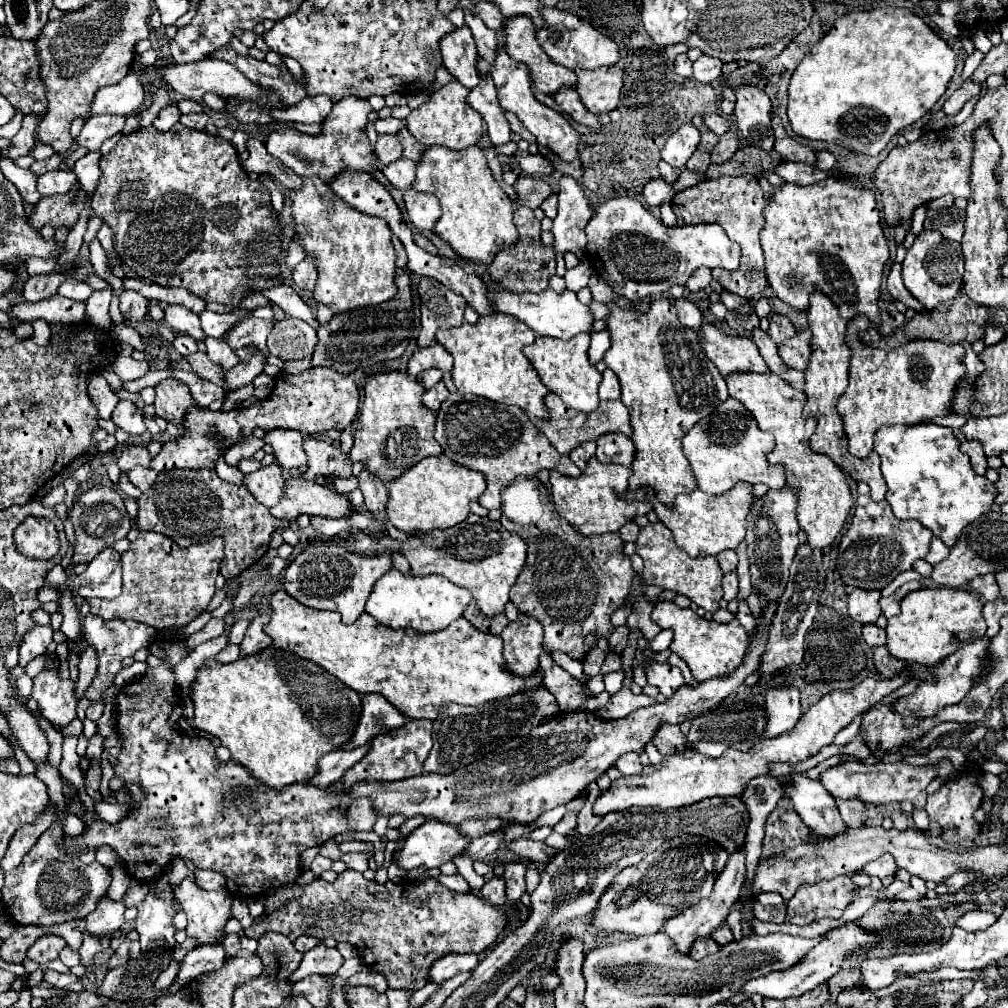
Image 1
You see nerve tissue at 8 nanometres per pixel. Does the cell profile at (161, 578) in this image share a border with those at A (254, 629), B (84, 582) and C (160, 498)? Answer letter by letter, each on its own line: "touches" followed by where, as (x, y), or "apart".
A: apart
B: touches (121, 585)
C: touches (191, 545)

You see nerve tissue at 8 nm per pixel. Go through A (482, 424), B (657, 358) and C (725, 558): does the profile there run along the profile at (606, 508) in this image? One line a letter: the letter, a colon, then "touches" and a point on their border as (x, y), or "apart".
A: touches (565, 474)
B: touches (629, 478)
C: apart

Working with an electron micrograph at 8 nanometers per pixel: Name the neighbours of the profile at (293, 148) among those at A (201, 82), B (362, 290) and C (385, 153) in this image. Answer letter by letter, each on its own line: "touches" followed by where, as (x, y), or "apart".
A: apart
B: touches (317, 176)
C: touches (376, 156)

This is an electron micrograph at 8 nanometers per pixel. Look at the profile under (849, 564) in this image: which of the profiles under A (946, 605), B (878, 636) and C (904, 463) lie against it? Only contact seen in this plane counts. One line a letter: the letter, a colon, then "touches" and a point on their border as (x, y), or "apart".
A: apart
B: apart
C: touches (908, 519)

